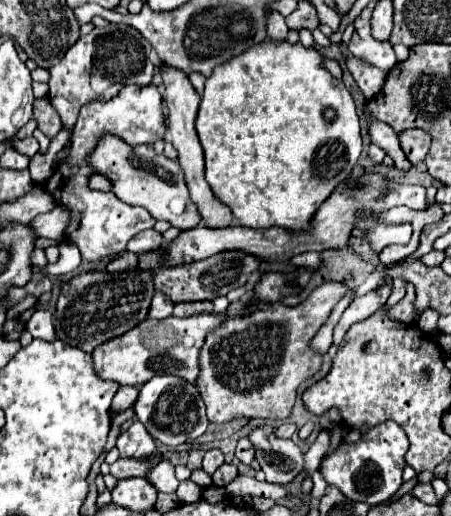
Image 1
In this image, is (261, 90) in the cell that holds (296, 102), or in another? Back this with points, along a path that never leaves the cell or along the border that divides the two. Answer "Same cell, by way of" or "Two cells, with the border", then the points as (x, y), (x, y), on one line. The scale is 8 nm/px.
Same cell, by way of (285, 89)

